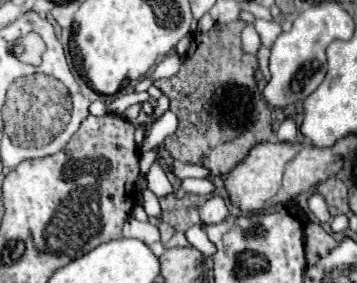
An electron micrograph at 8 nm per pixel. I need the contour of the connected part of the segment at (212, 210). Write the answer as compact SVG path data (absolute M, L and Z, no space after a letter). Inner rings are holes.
M214 196L214 198L210 198L210 200L198 210L200 226L206 228L206 226L212 226L212 224L218 224L220 220L226 218L226 214L228 214L226 202L224 202L220 196Z

